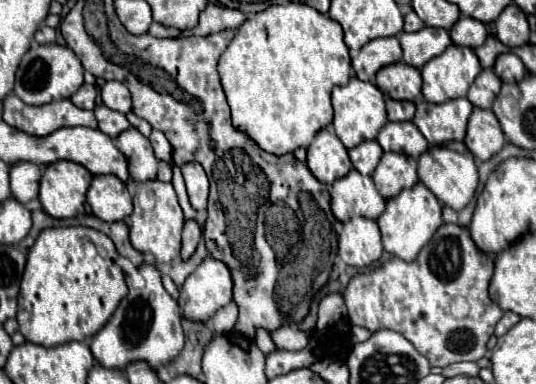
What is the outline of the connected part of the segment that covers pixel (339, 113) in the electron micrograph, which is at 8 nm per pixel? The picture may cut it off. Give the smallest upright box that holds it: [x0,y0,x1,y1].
[331,77,387,149]

